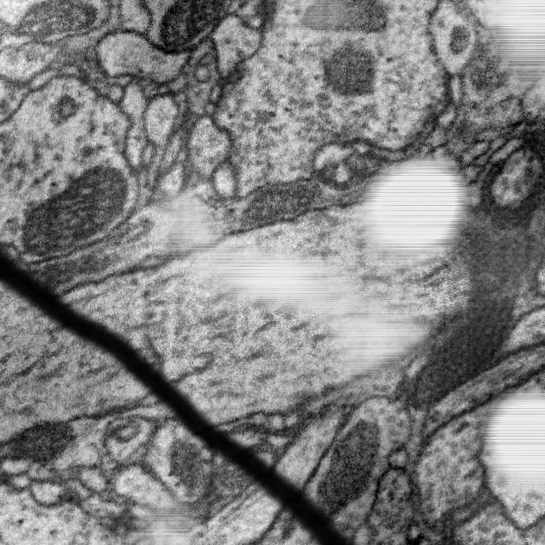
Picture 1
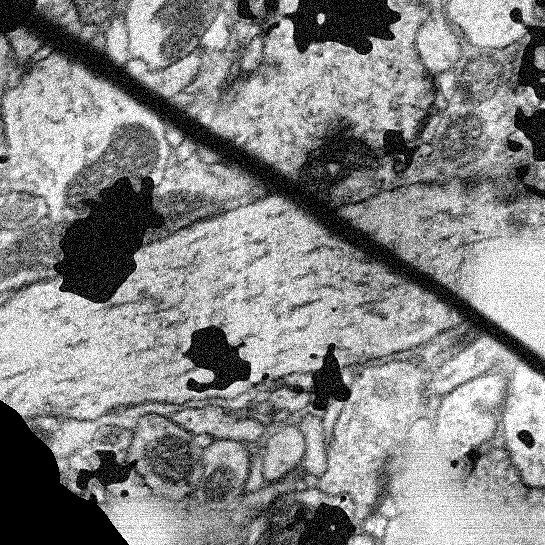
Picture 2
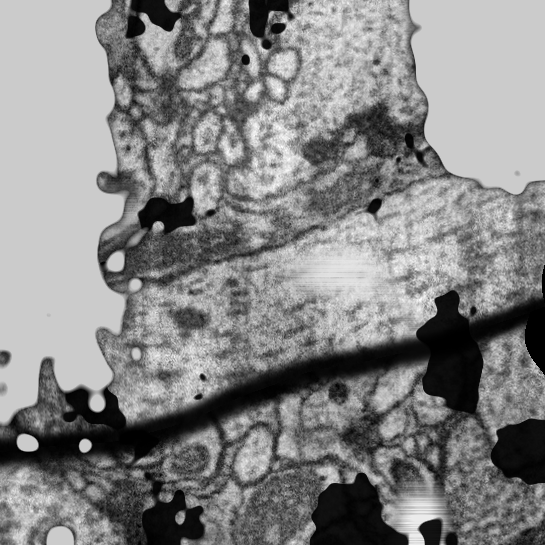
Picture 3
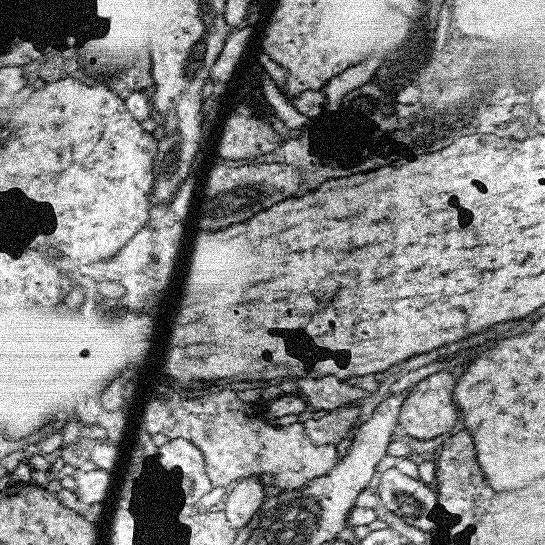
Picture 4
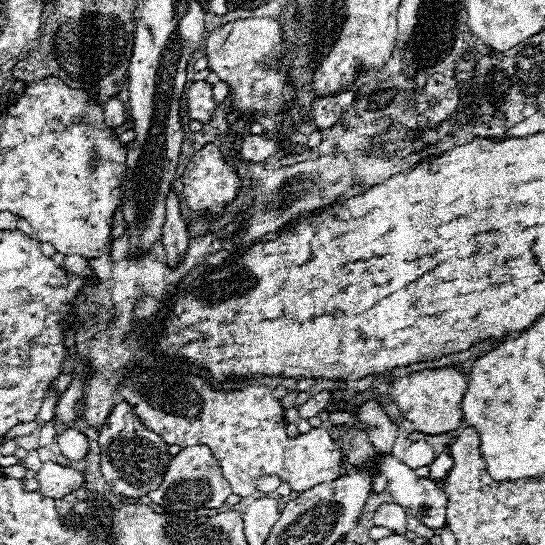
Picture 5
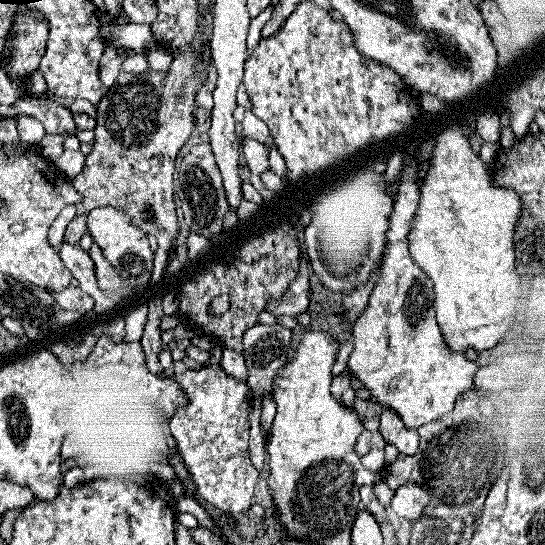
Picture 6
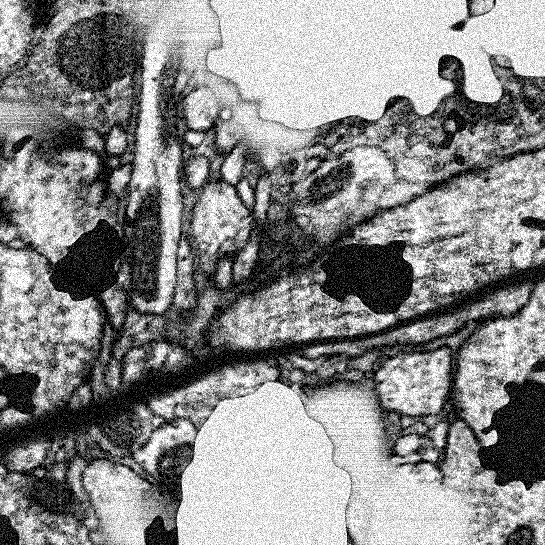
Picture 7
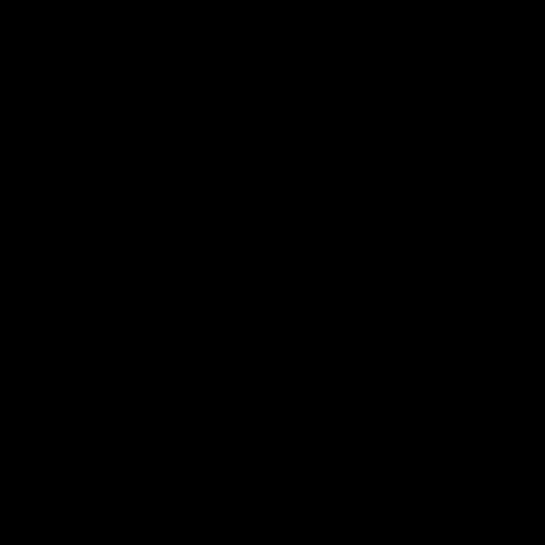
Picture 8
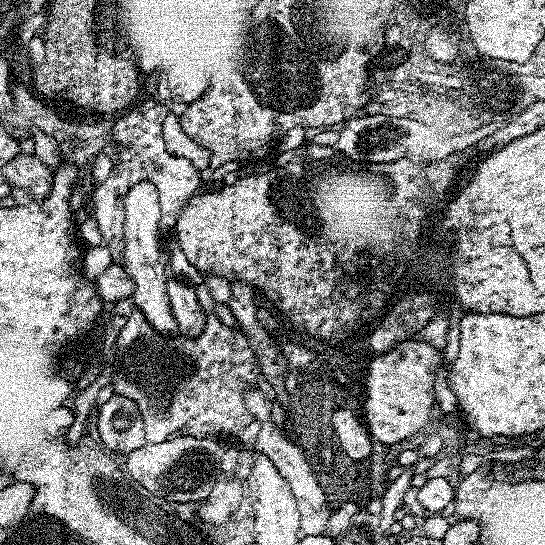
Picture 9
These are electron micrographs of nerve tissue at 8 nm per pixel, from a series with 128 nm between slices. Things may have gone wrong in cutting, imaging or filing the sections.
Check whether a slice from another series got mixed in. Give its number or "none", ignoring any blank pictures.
6

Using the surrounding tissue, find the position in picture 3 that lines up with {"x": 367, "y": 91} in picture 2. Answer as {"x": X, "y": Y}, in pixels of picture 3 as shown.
{"x": 386, "y": 85}

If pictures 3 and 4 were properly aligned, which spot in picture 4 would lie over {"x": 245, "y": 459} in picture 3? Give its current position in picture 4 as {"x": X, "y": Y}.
{"x": 237, "y": 489}

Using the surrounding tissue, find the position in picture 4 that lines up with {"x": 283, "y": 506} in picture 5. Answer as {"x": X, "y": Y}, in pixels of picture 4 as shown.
{"x": 267, "y": 501}

